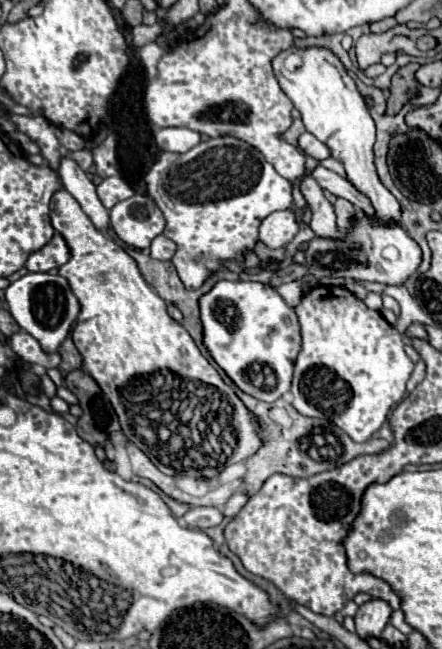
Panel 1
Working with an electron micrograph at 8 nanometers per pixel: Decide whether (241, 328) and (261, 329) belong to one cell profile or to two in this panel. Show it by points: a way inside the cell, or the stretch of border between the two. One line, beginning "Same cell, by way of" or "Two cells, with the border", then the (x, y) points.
Same cell, by way of (251, 330)

